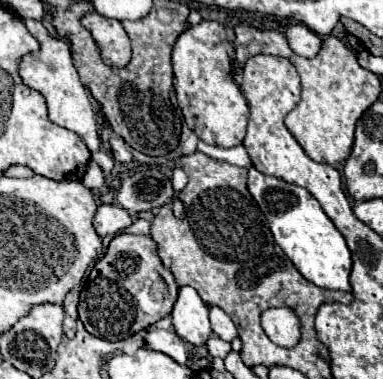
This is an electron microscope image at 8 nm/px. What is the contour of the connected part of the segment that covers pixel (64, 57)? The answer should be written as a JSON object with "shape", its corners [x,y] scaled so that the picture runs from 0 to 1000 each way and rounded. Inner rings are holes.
{"shape":[[[55,47],[55,53],[65,58],[65,69],[81,84],[81,95],[91,95],[91,106],[102,111],[102,132],[65,142],[55,153],[55,164],[50,164],[50,201],[55,201],[60,222],[76,227],[81,237],[97,237],[97,243],[112,248],[112,259],[123,269],[128,317],[138,327],[196,348],[201,359],[211,359],[211,369],[232,391],[232,401],[253,401],[258,385],[264,385],[258,332],[253,332],[253,317],[248,317],[248,296],[243,296],[232,248],[227,248],[222,227],[206,216],[201,179],[185,164],[185,127],[180,127],[180,116],[170,106],[138,100],[117,79],[117,69],[107,58],[81,53],[81,47]]]}

